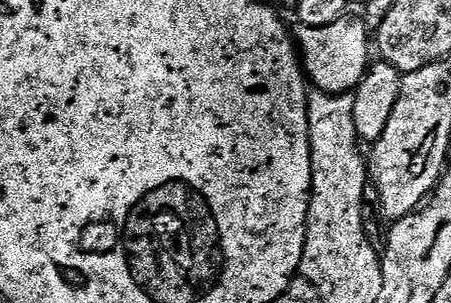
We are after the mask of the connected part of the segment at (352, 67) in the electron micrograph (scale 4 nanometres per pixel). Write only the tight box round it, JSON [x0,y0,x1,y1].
[296,17,372,95]

